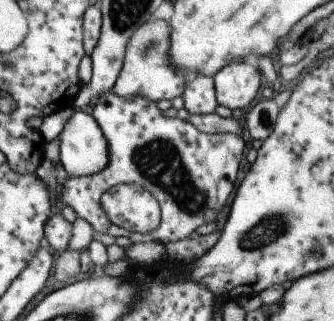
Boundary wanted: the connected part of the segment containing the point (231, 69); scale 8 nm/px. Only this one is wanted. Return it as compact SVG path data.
M229 63L213 75L217 105L245 109L259 89L259 70L249 63Z

